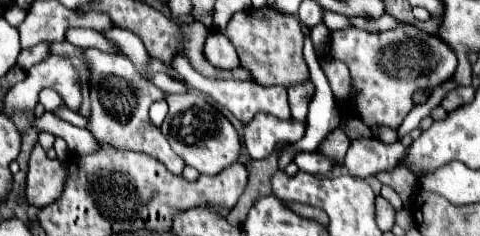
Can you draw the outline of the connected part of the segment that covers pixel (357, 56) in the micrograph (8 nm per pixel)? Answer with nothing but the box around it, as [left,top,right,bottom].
[330,23,456,129]

